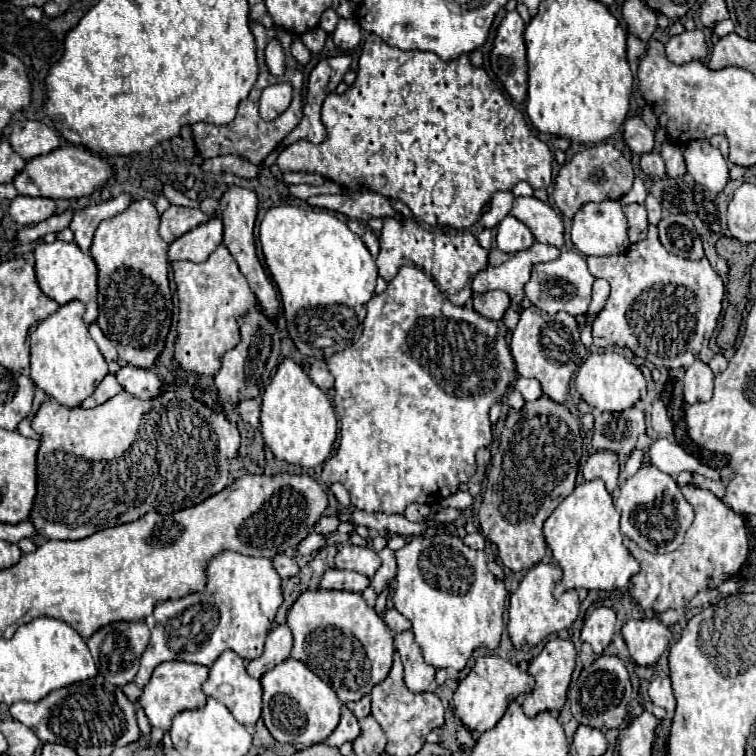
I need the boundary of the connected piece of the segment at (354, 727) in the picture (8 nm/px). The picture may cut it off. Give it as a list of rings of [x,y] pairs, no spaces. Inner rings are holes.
[[[342,707],[342,717],[338,727],[332,731],[332,735],[324,741],[330,747],[340,747],[346,741],[354,741],[360,735],[360,725],[358,719],[354,717],[354,713],[348,707]]]

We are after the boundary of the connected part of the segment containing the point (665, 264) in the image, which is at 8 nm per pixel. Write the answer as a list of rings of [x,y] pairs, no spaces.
[[[650,225],[646,239],[630,243],[624,253],[610,257],[586,257],[586,263],[588,271],[594,277],[602,277],[610,283],[610,295],[606,307],[600,311],[600,315],[594,319],[592,325],[596,347],[618,345],[622,349],[630,349],[636,357],[642,357],[654,363],[656,367],[666,369],[678,369],[678,367],[686,369],[698,359],[700,349],[716,329],[724,299],[724,283],[706,257],[692,261],[670,255],[658,239],[658,229]]]

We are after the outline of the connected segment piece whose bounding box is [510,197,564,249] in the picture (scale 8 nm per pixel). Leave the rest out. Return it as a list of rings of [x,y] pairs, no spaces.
[[[516,197],[510,213],[532,231],[536,241],[554,245],[558,249],[564,245],[562,219],[548,203],[536,197]]]

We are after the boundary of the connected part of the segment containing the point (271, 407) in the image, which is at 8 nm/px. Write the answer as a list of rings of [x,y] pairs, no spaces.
[[[284,359],[278,365],[276,375],[262,395],[260,425],[266,447],[270,447],[278,459],[308,469],[322,465],[328,459],[338,433],[336,415],[328,395],[316,387],[302,365],[292,359]]]

